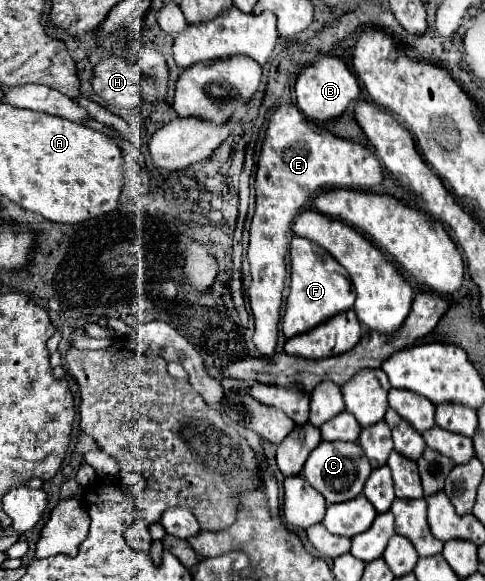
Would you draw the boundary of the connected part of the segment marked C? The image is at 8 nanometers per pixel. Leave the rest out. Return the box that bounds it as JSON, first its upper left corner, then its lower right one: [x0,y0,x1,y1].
[301,441,371,503]

